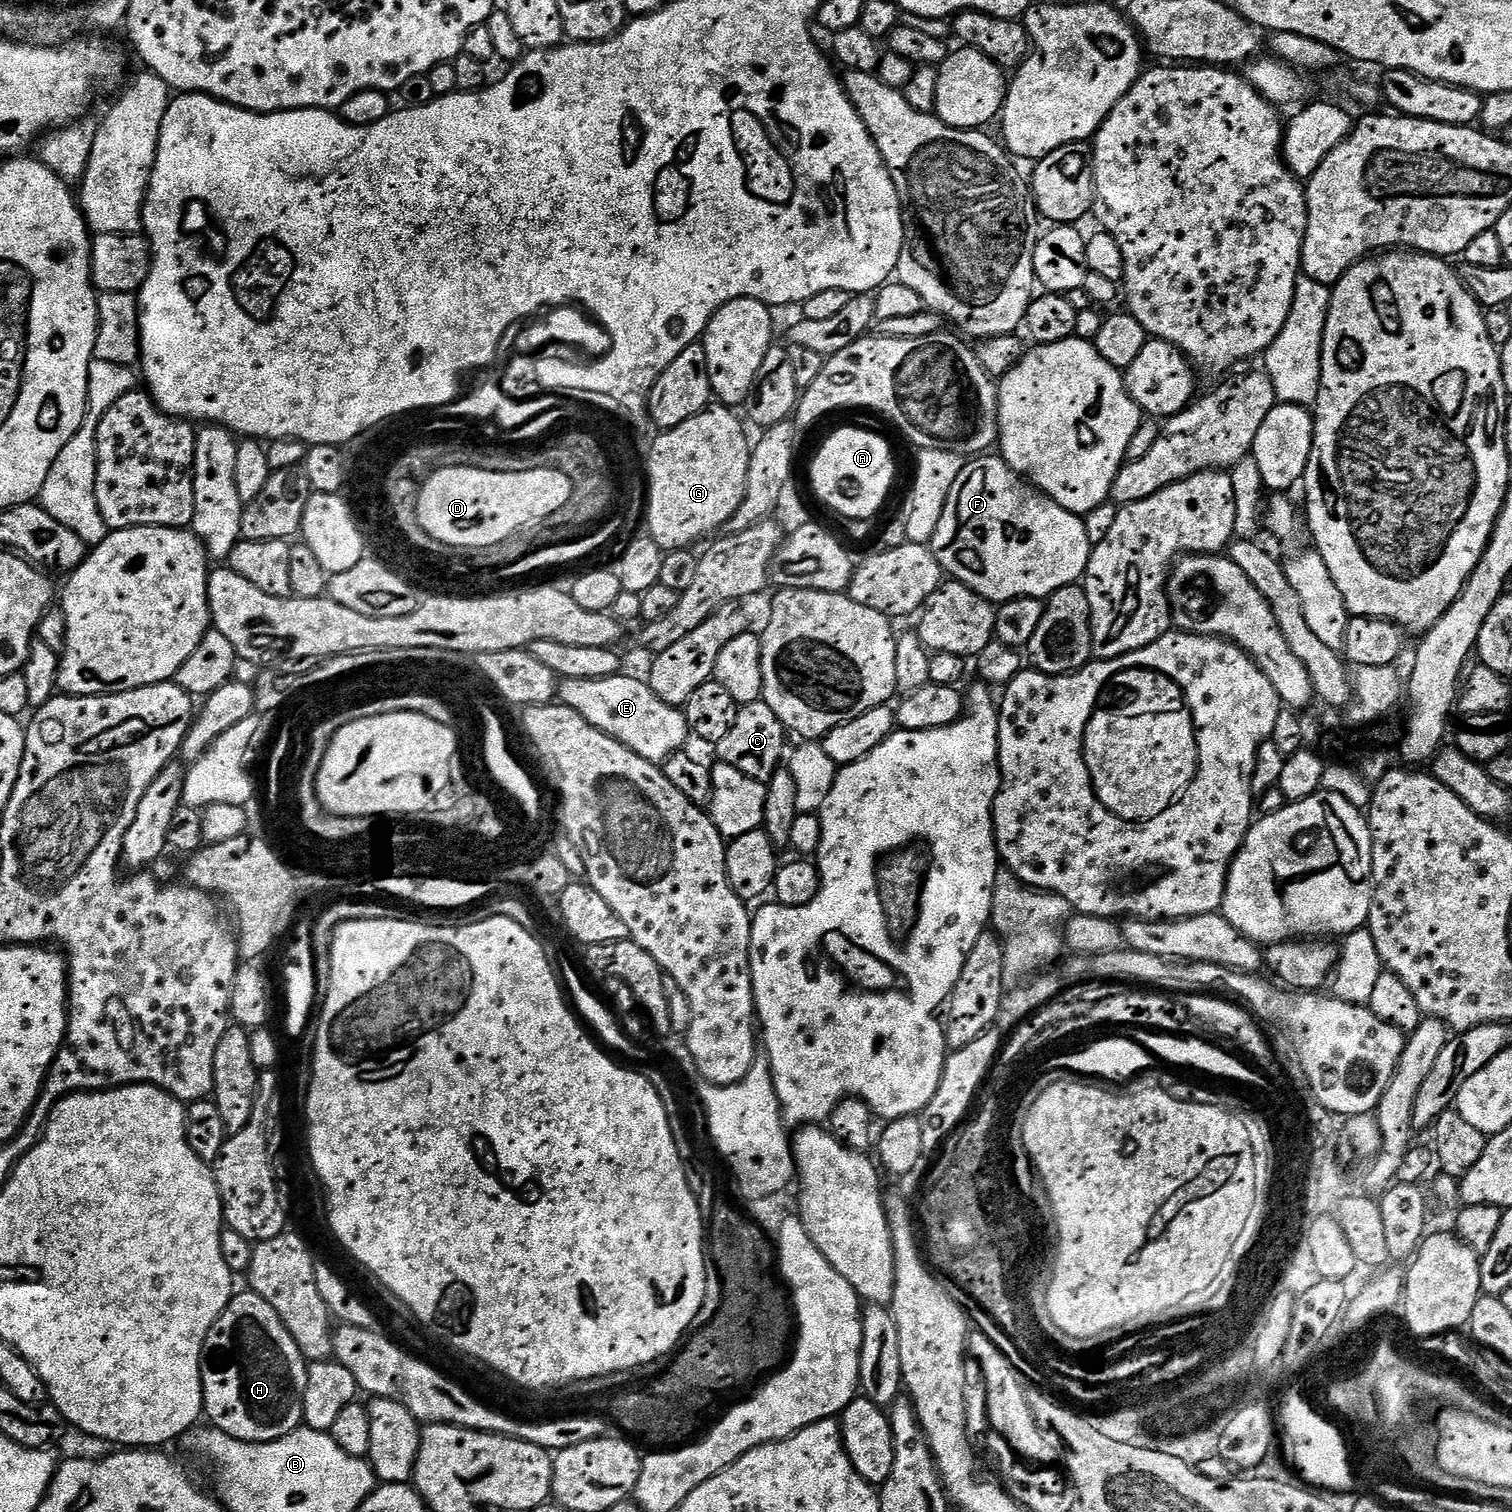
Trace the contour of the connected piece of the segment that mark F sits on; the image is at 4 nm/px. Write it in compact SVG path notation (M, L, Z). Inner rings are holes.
M984 454L965 463L950 488L942 518L929 544L949 577L962 581L980 597L998 606L1018 598L1044 600L1058 589L1077 583L1088 569L1093 547L1081 517L1044 496L996 454Z

